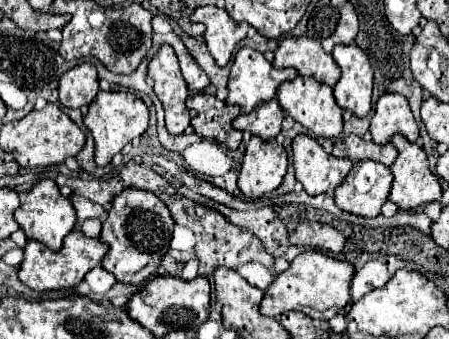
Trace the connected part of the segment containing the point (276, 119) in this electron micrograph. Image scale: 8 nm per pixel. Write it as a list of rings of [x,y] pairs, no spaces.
[[[276,100],[264,102],[254,108],[250,114],[240,114],[232,124],[238,130],[248,130],[262,140],[272,140],[278,136],[284,120],[284,110]]]

